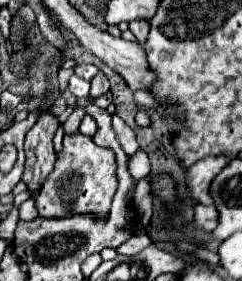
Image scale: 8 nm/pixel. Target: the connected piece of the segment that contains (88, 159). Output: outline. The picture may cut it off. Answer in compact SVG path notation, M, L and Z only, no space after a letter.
M80 132L64 134L62 150L56 154L56 166L48 174L48 180L42 184L36 196L38 216L62 218L74 214L90 214L90 216L106 218L106 212L110 212L110 204L118 188L114 170L116 164L112 150L96 146L90 136L84 136Z

